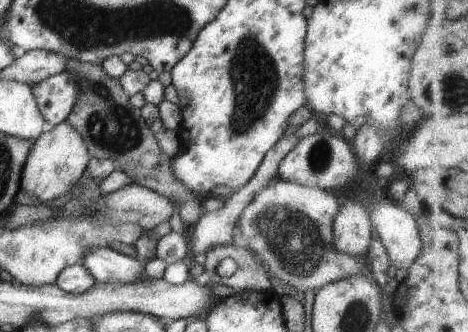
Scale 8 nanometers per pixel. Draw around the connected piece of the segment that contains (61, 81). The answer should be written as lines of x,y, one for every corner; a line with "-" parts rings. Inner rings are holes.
64,71
36,83
31,93
40,116
49,127
66,121
76,98
75,84

